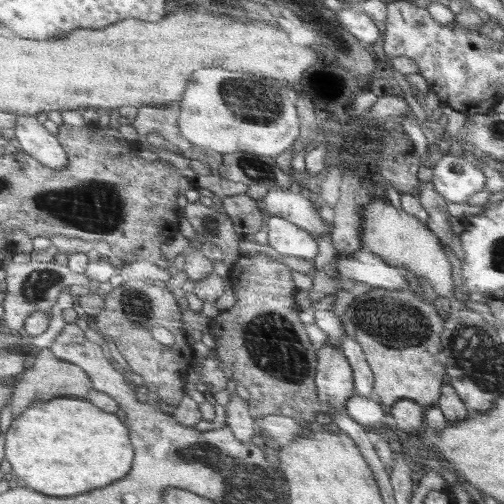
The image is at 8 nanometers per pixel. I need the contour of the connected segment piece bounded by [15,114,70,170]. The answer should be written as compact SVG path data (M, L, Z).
M20 114L15 135L20 149L35 156L48 168L66 170L70 166L70 155L59 137L54 136L36 116Z

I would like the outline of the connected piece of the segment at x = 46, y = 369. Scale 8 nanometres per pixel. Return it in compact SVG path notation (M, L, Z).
M51 348L42 349L36 351L36 353L37 361L35 365L25 372L25 378L22 378L22 381L13 390L12 413L14 413L15 419L40 401L50 402L50 400L68 396L90 397L90 392L94 390L95 386L89 373L84 368L56 356Z

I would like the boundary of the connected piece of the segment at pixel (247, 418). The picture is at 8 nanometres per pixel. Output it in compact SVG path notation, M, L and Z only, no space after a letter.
M237 394L231 396L231 401L225 407L228 426L233 429L234 437L241 442L258 440L258 432L255 427L255 419L249 413L246 400Z

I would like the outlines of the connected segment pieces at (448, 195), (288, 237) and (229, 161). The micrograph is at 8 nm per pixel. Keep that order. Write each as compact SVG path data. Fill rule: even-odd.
M450 152L440 158L432 171L430 183L447 202L467 201L486 184L486 176L480 171L479 165L475 166Z
M280 215L267 217L264 222L264 229L268 233L269 245L282 256L296 256L296 258L304 258L312 261L318 254L317 239L306 229L292 224L289 220L280 218Z
M248 151L225 154L221 176L246 186L262 183L264 196L271 189L288 189L292 178L284 174L272 156L260 156Z

